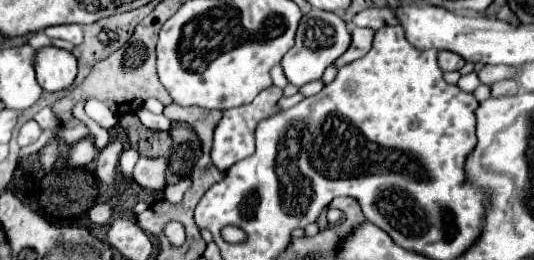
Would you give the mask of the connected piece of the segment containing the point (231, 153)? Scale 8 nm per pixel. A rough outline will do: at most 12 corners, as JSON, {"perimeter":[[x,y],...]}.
{"perimeter":[[282,90],[224,110],[212,164],[222,172],[254,154],[256,124],[276,112]]}

